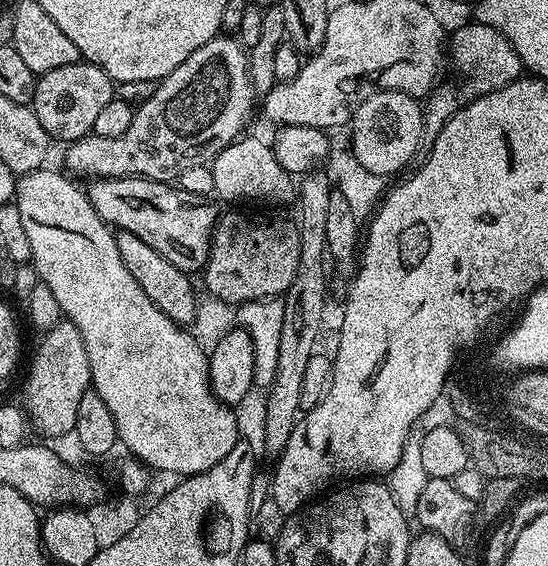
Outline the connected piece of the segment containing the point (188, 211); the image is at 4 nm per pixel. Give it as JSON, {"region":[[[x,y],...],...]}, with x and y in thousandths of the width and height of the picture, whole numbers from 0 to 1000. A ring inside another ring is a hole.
{"region":[[[181,316],[161,325],[164,330],[159,330],[159,343],[162,346],[162,353],[166,355],[166,362],[173,369],[173,376],[181,376],[181,383],[192,394],[199,396],[201,403],[212,405],[214,408],[230,408],[232,412],[246,412],[246,419],[254,419],[254,426],[268,426],[268,433],[276,433],[276,440],[283,440],[283,447],[290,447],[297,454],[305,454],[305,461],[312,461],[312,468],[319,468],[327,477],[339,482],[354,482],[352,479],[365,481],[369,473],[372,473],[374,465],[381,459],[381,433],[389,426],[389,403],[396,399],[396,389],[400,385],[400,371],[396,373],[398,360],[394,357],[380,359],[378,353],[372,352],[367,345],[358,345],[352,337],[336,337],[330,330],[316,330],[323,327],[310,327],[308,323],[292,323],[290,320],[283,320],[281,316]]]}

